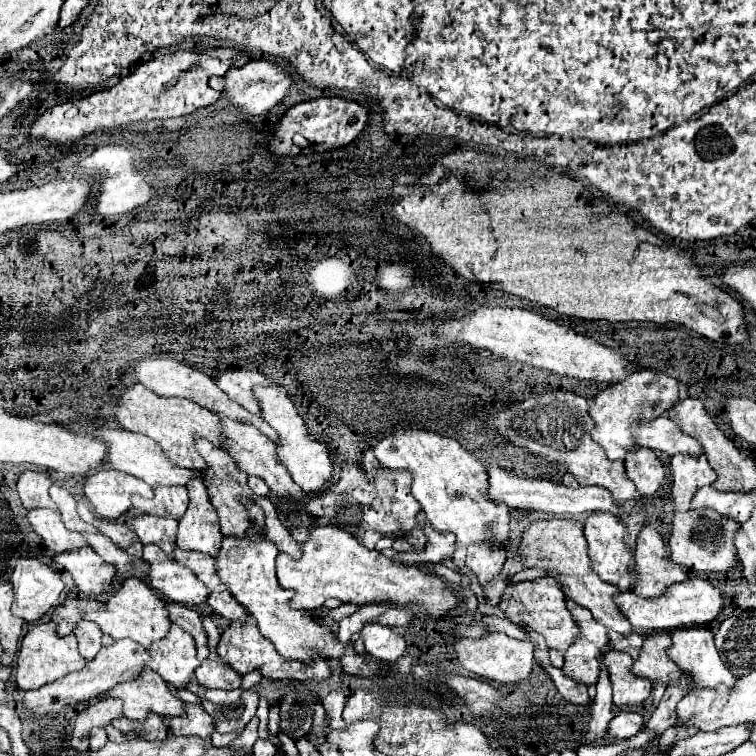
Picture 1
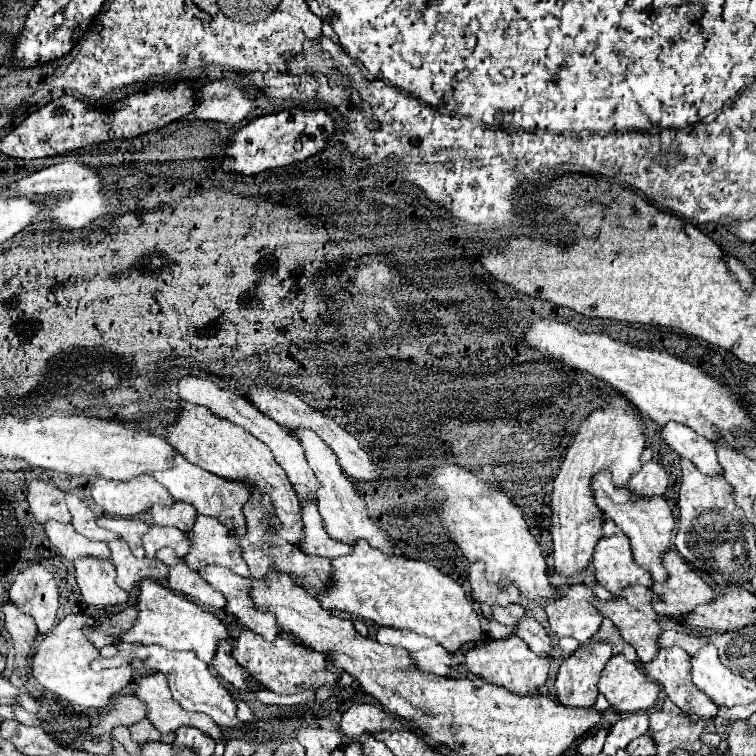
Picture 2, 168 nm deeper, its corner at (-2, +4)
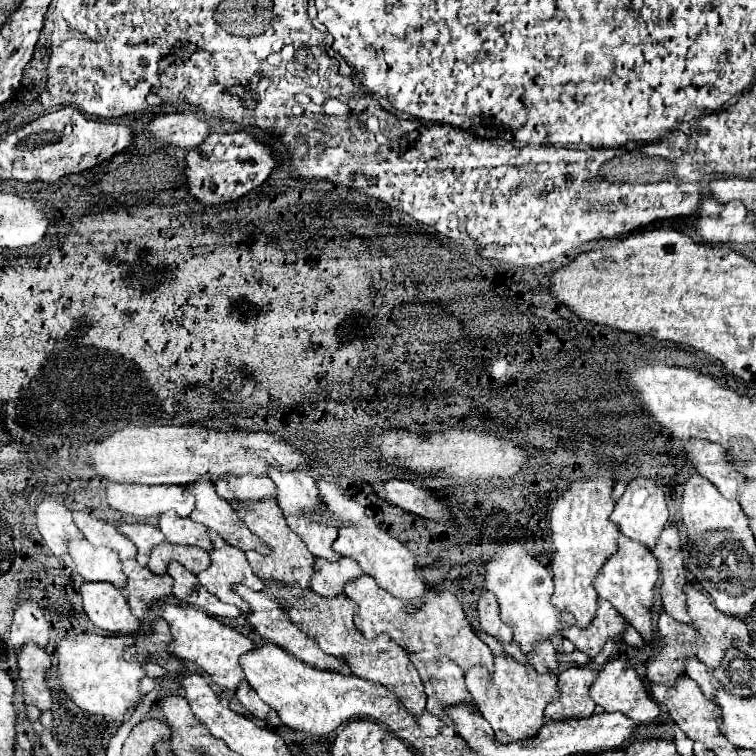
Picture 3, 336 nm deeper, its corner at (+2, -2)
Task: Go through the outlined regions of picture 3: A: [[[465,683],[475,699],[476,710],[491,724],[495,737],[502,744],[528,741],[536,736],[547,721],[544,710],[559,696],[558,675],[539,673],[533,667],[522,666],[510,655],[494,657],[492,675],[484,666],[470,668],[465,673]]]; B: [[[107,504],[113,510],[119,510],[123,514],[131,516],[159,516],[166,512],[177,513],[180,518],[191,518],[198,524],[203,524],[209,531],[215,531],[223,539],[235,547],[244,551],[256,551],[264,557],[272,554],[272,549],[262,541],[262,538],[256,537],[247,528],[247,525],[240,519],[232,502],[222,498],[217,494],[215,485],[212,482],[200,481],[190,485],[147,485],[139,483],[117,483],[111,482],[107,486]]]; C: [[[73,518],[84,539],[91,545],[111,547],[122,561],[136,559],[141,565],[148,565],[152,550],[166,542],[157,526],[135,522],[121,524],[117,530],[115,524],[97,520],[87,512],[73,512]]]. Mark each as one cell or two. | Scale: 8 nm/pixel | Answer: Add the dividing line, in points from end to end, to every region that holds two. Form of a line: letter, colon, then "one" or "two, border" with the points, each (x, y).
A: one
B: two, border (186, 485), (186, 489), (195, 499), (195, 507), (190, 517)
C: two, border (118, 531), (124, 534), (136, 547), (136, 558)

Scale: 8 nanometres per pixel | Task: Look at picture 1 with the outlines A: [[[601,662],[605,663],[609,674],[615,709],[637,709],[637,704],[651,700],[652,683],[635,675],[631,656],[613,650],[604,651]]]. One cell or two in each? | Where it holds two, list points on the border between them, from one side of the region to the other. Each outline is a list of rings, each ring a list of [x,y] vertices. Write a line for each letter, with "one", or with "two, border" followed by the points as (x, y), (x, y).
A: one

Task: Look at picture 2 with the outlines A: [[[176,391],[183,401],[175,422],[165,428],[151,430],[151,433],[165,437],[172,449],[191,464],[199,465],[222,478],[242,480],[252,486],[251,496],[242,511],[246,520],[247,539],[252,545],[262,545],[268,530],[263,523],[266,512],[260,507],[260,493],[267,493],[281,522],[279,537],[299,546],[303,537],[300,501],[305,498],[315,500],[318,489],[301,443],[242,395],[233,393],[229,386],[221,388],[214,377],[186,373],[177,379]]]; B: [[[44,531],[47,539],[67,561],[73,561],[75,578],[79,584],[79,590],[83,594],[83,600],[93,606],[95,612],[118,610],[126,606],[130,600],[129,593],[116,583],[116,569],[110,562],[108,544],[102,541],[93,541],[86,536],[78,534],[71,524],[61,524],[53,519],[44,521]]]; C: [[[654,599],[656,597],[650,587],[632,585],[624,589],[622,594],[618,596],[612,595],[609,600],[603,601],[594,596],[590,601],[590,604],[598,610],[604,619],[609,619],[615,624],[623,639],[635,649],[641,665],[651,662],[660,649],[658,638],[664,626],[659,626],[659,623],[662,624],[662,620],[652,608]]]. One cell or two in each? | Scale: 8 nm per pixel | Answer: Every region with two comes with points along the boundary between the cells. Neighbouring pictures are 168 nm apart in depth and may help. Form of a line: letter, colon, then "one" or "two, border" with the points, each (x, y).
A: two, border (183, 400), (205, 405), (216, 415), (230, 419), (259, 439), (286, 473), (300, 500)
B: two, border (109, 559), (86, 554), (73, 561)
C: one

